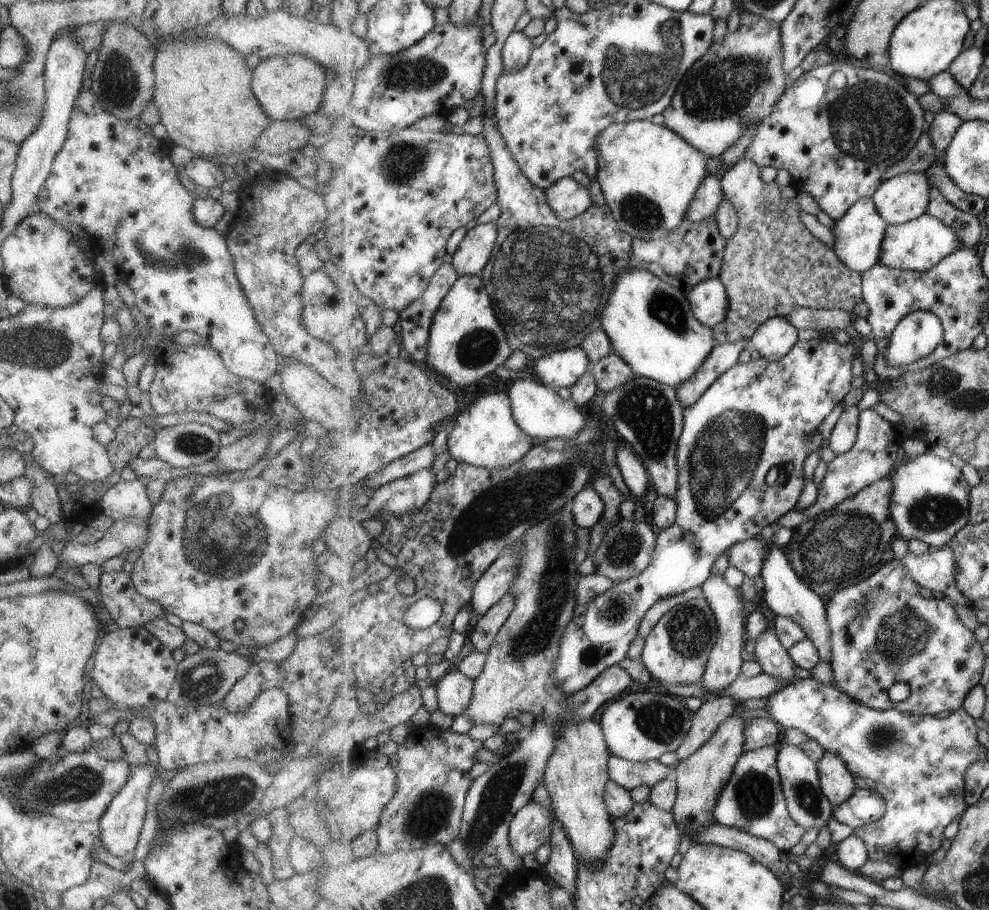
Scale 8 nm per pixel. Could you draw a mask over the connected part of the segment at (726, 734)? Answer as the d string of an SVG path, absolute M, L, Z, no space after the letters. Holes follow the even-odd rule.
M736 711L732 718L728 718L720 726L720 730L712 736L712 740L706 746L703 746L690 758L681 761L676 767L679 791L673 813L678 821L678 826L686 836L687 846L696 844L696 842L691 843L691 839L696 838L700 832L706 832L710 826L718 824L718 801L729 787L730 780L733 779L737 770L737 764L747 751L745 747L747 724L748 720ZM690 837L691 839L689 839Z

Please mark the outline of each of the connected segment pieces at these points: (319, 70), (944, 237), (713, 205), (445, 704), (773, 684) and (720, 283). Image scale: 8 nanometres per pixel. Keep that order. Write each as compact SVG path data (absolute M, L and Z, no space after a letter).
M284 55L259 60L253 67L252 92L272 121L302 119L318 112L330 75L309 56Z
M929 212L910 222L891 225L886 234L885 246L882 248L880 264L899 268L900 270L915 270L924 272L940 264L947 256L958 251L962 244L959 228L932 216Z
M708 175L702 186L698 188L698 194L694 196L693 203L690 204L687 220L700 223L712 216L717 216L726 198L726 191L719 175Z
M454 670L445 675L439 682L439 708L446 714L459 716L470 708L474 702L474 692L477 691L475 679L468 678L462 670Z
M742 673L742 676L732 686L728 686L722 694L718 694L718 697L730 696L730 698L738 698L740 703L743 703L748 698L768 698L787 686L790 686L790 682L784 682L782 678L770 674L764 673L750 678Z
M722 277L710 278L698 284L689 292L689 297L702 324L716 328L718 324L726 322L730 310L730 295Z

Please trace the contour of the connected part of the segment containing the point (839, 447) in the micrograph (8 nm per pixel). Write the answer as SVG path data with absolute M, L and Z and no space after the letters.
M858 405L845 407L830 439L830 447L837 455L855 448L859 437L862 413L863 411L858 408Z

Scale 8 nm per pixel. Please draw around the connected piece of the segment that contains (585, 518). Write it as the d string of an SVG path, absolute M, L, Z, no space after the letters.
M595 486L584 488L574 499L574 514L579 526L594 528L604 518L607 504Z

